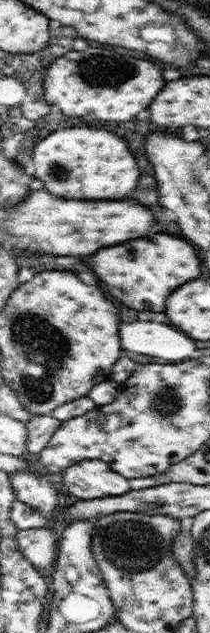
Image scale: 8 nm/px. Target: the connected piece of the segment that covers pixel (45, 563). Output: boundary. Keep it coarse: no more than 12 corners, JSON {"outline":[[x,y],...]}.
{"outline":[[50,527],[18,530],[16,543],[35,568],[55,563]]}

